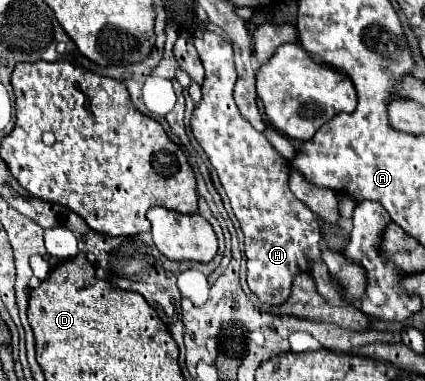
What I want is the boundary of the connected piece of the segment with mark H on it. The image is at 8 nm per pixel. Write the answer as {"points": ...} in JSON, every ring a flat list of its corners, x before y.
{"points":[[197,32,195,48,205,68,205,82,201,86,203,100,197,104,191,118,193,136,217,170,245,234,247,284,251,292,265,304,283,304,289,298,295,274,307,272,309,260,321,262,319,222,315,214,289,190,287,160,261,132,253,130,237,110,233,100,233,86,237,80,233,46,215,32]]}

